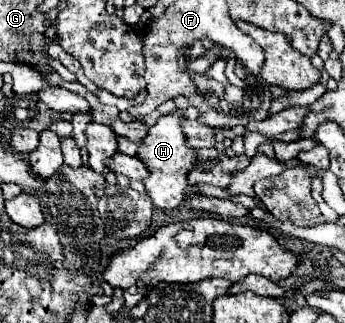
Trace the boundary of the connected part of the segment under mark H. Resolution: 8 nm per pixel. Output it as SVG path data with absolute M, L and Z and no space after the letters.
M177 109L175 113L169 113L169 115L161 115L159 121L149 129L147 137L143 139L137 151L137 155L143 159L143 163L151 171L151 177L145 179L147 195L153 199L153 205L159 209L175 209L183 203L183 195L189 185L187 175L193 169L193 163L197 161L193 147L185 145L185 133L183 133L181 121L185 121L183 109Z

